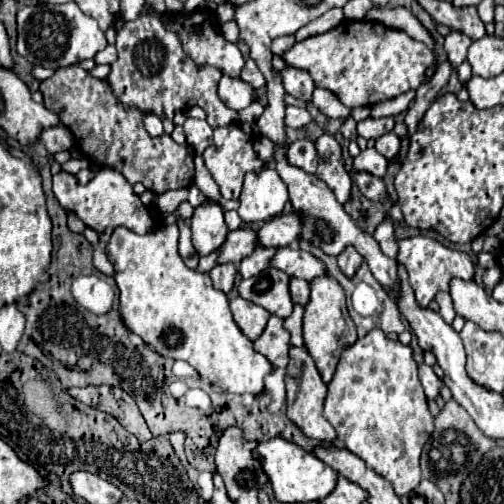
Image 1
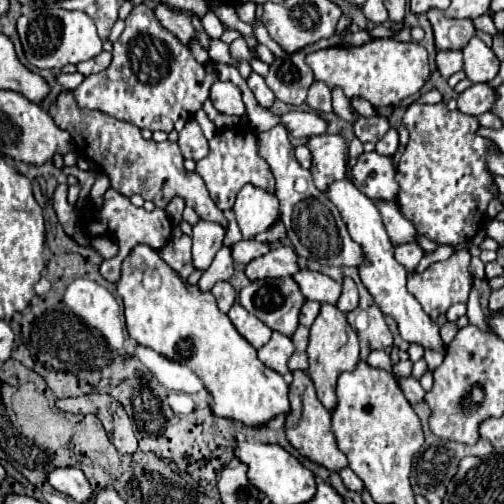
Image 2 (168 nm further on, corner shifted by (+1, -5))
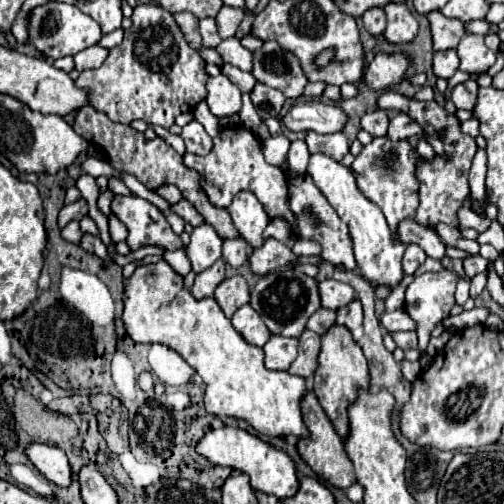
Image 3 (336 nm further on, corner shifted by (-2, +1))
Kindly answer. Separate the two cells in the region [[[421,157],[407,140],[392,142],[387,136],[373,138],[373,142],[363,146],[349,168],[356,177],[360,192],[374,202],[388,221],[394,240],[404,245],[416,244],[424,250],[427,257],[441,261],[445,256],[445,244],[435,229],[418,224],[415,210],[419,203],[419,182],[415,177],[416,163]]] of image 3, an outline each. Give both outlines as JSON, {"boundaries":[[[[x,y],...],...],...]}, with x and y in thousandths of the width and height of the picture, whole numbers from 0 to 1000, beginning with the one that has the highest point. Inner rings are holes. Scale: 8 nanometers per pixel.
{"boundaries":[[[[758,270],[740,274],[740,282],[720,290],[714,306],[692,329],[706,351],[714,381],[762,423],[782,476],[788,476],[790,442],[810,431],[823,431],[823,417],[829,415],[831,361],[823,351],[823,331],[833,313],[808,278],[778,282],[768,270]]],[[[810,431],[790,442],[788,478],[802,486],[825,484],[841,496],[847,510],[875,518],[883,508],[883,484],[863,454],[825,440],[823,431]]]]}

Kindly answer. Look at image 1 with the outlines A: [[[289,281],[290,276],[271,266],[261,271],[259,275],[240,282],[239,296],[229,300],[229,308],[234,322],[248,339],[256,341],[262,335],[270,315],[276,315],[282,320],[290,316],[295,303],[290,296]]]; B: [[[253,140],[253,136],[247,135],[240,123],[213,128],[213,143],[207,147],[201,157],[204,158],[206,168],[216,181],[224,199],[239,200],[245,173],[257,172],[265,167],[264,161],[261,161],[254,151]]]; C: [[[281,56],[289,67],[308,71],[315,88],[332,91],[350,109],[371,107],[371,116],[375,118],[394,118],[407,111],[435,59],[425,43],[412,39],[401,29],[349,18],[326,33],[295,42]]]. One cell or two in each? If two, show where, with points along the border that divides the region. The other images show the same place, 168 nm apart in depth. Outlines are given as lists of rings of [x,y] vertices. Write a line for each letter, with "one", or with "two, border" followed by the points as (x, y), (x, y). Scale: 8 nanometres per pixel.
A: two, border (238, 296), (263, 306), (271, 314)
B: one
C: two, border (414, 90), (410, 89), (388, 100), (376, 102), (371, 108)

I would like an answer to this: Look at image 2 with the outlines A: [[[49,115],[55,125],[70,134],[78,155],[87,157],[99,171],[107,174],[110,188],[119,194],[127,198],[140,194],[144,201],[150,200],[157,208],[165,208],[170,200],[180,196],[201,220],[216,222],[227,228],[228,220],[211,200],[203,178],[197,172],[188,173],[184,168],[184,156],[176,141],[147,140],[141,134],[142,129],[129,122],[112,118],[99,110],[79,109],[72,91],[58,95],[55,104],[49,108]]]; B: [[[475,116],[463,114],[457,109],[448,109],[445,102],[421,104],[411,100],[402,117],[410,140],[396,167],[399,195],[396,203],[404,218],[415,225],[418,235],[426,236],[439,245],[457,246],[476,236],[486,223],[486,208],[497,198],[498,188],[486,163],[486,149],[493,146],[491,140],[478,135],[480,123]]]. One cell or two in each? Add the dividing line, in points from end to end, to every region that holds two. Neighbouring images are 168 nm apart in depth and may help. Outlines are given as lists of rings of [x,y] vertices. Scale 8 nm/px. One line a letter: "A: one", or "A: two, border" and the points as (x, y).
A: one
B: one

